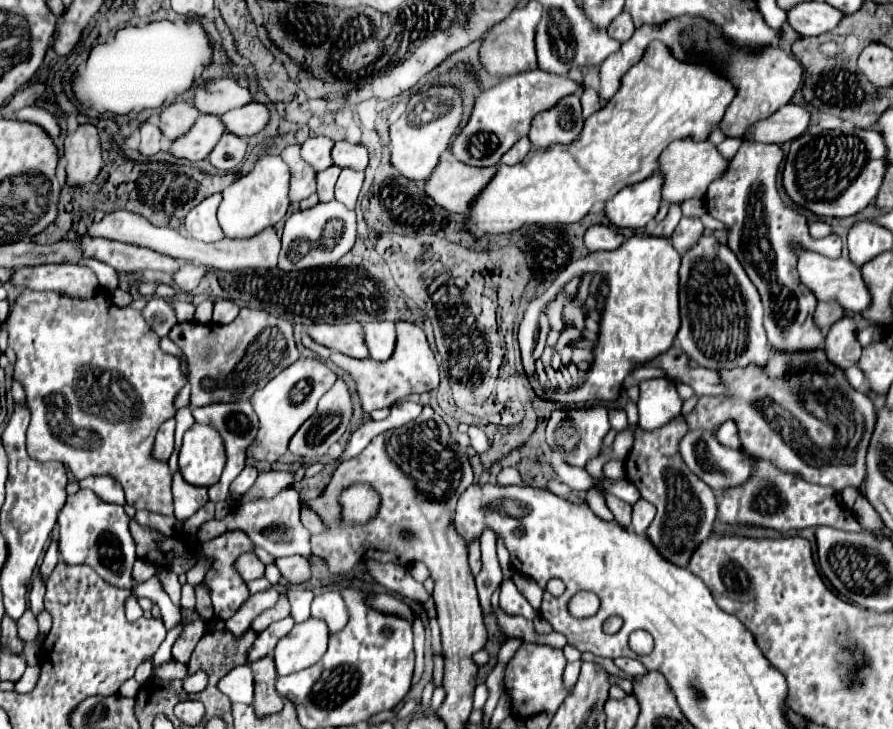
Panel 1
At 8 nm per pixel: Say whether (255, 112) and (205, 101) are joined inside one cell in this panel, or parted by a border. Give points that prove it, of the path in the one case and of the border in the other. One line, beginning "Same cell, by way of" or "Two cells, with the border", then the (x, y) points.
Two cells, with the border (220, 117), (230, 112), (230, 110), (235, 110), (236, 108), (247, 106), (248, 104), (250, 104), (250, 102), (253, 101)

